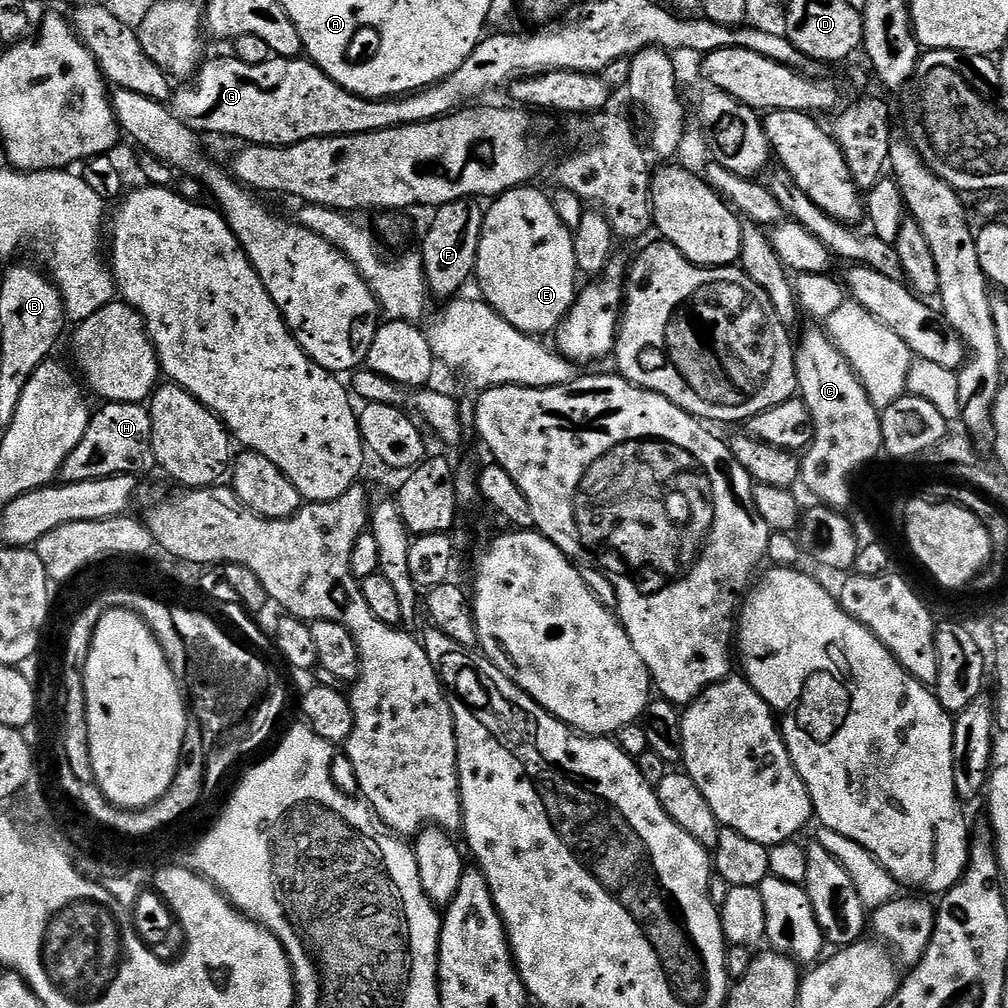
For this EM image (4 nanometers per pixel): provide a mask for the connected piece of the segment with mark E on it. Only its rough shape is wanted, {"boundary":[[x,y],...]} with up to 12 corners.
{"boundary":[[512,188],[474,280],[510,326],[555,333],[578,295],[573,229]]}

